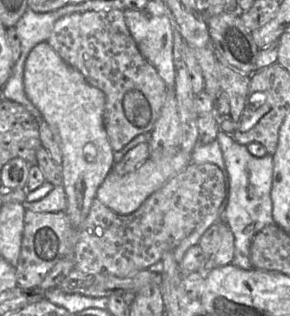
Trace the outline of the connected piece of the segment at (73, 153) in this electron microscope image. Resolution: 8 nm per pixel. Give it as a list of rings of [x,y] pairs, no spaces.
[[[47,42],[37,44],[30,51],[24,66],[23,82],[27,98],[59,134],[63,187],[67,198],[65,212],[72,225],[79,227],[89,214],[98,188],[114,166],[114,150],[104,126],[105,94],[91,86]]]

